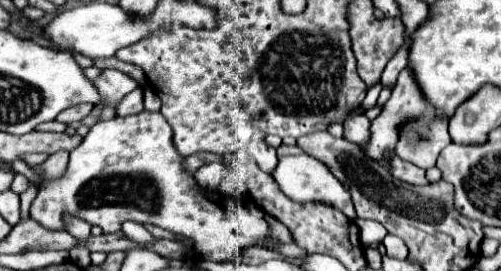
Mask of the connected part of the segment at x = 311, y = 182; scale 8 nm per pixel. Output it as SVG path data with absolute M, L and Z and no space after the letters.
M298 154L298 156L280 156L278 158L278 166L274 168L272 172L272 178L276 178L280 190L296 200L296 202L312 202L312 200L318 200L318 202L326 202L326 204L332 204L336 208L340 208L350 220L356 218L356 212L354 212L354 204L348 196L348 190L332 176L332 172L328 170L326 164L322 164L320 160L308 156L308 154Z

